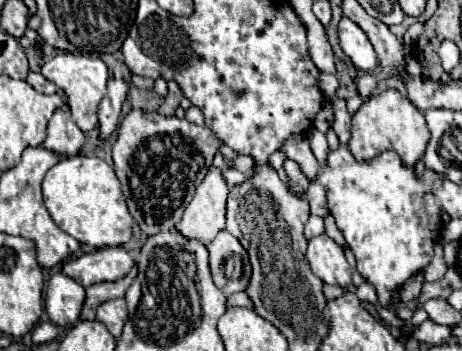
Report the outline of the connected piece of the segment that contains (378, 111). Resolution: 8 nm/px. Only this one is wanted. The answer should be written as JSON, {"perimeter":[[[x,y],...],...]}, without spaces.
{"perimeter":[[[385,90],[377,96],[371,96],[367,102],[363,102],[359,112],[353,116],[349,148],[357,162],[369,162],[375,156],[379,156],[381,152],[393,150],[399,154],[403,166],[411,168],[411,166],[415,166],[417,160],[421,160],[429,138],[431,138],[431,134],[425,124],[423,112],[419,112],[411,104],[411,100],[405,98],[401,92]]]}

